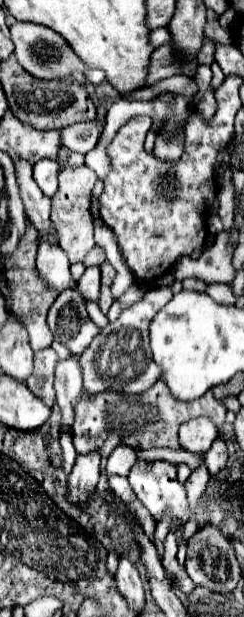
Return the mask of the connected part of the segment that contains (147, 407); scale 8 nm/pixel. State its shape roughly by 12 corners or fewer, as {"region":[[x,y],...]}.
{"region":[[164,381],[142,395],[80,399],[76,451],[118,443],[178,449],[178,427],[226,407],[208,391],[172,397]]}

